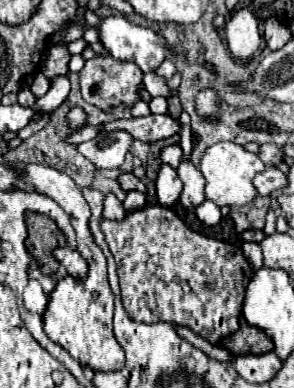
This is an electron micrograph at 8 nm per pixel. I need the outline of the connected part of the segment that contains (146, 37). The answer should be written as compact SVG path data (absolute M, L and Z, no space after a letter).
M108 16L100 20L98 36L112 58L134 62L142 72L154 72L168 56L164 38L154 30L128 22L124 16Z

